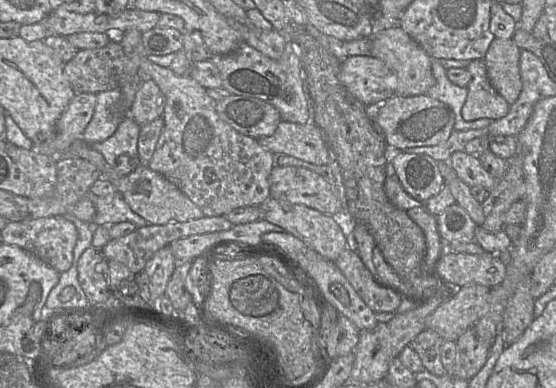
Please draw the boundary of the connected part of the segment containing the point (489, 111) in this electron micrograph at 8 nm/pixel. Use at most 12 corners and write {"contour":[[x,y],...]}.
{"contour":[[484,59],[469,61],[472,78],[463,119],[498,120],[510,105],[491,85]]}

